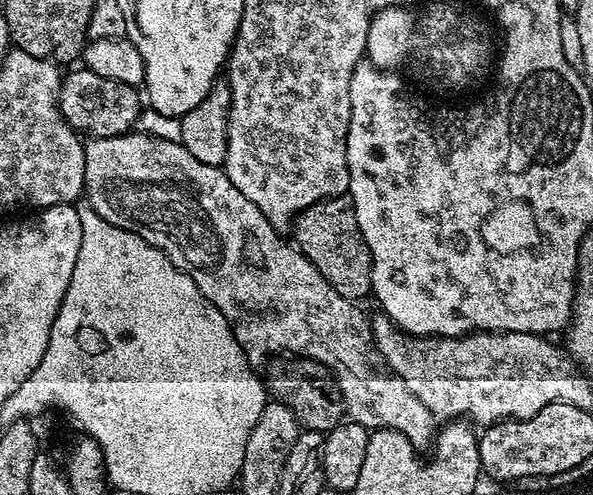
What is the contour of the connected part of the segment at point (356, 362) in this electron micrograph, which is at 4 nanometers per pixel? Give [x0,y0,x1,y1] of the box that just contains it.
[83,132,438,452]

